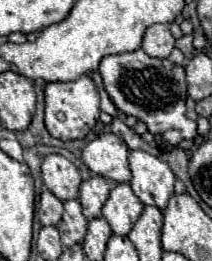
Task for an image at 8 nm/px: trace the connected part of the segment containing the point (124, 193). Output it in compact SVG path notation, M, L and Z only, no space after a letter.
M118 183L110 191L106 205L102 207L102 217L110 223L114 235L128 235L138 221L144 205L138 201L128 183Z

